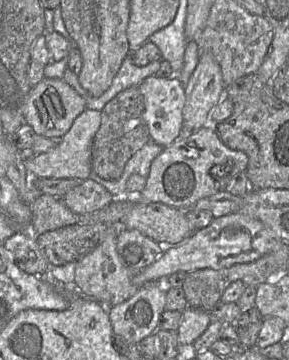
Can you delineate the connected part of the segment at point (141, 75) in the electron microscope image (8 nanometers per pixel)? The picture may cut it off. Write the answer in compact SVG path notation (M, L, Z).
M128 54L114 77L111 86L99 97L91 96L79 83L78 76L69 69L65 70L62 80L86 100L87 108L101 112L104 106L117 94L128 88L137 87L146 78L155 75L160 65L161 61L157 60L139 67L133 63Z

